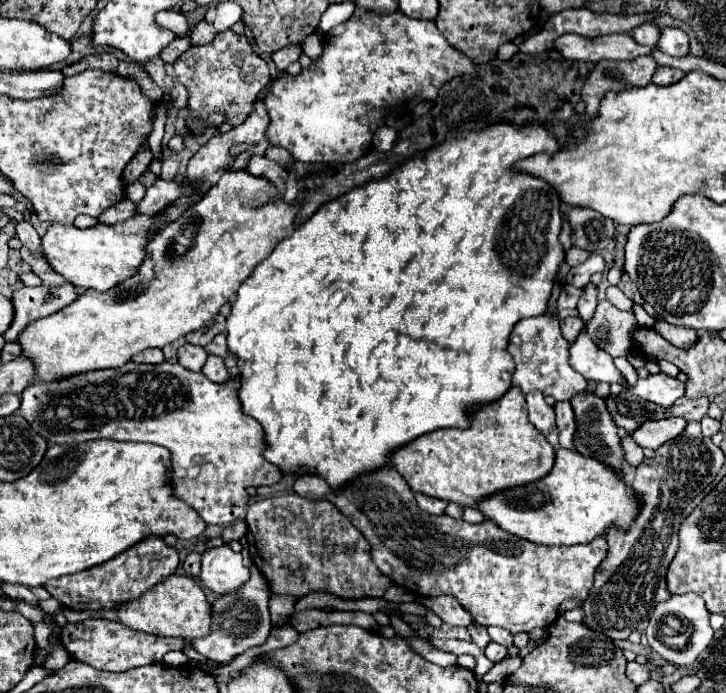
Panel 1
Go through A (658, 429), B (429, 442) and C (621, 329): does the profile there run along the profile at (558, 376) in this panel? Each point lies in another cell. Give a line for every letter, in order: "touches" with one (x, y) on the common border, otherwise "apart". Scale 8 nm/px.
A: apart
B: touches (519, 389)
C: apart

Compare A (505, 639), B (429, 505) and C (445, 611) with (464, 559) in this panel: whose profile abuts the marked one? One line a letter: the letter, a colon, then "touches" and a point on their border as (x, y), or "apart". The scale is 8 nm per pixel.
A: touches (503, 628)
B: touches (422, 508)
C: touches (459, 602)

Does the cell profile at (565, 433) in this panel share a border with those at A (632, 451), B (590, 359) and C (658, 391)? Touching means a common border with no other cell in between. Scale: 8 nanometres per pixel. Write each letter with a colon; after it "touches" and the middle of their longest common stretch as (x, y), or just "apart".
A: apart
B: apart
C: apart

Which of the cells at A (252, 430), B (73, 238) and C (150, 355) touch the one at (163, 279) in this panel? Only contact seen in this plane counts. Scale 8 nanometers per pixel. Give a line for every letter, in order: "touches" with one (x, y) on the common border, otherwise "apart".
A: touches (82, 374)
B: touches (138, 268)
C: touches (144, 350)

